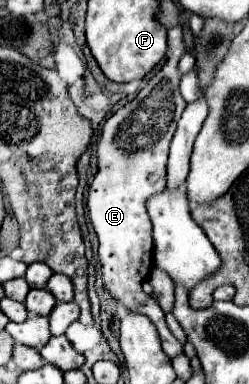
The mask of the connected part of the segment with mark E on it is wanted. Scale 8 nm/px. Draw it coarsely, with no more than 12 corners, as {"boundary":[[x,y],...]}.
{"boundary":[[182,25],[148,85],[102,127],[88,211],[104,287],[182,343],[142,291],[146,201],[166,189],[180,97]]}

